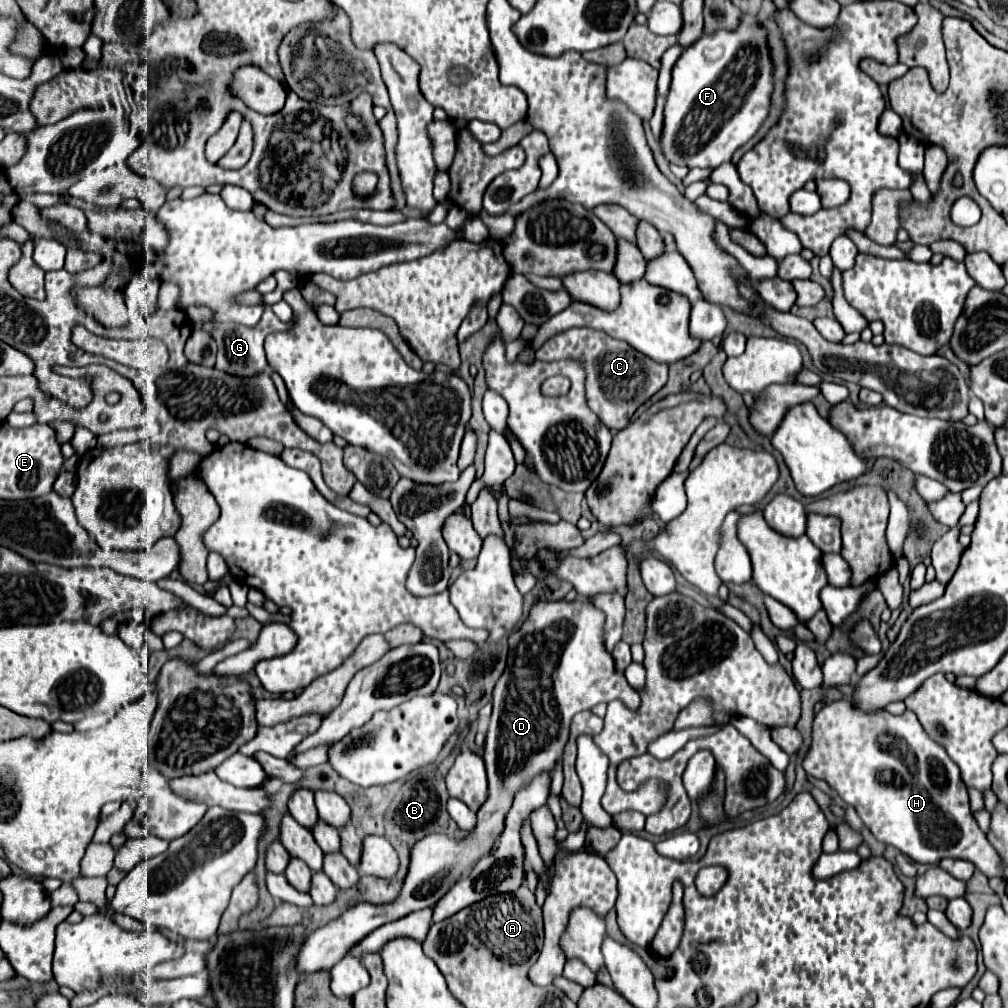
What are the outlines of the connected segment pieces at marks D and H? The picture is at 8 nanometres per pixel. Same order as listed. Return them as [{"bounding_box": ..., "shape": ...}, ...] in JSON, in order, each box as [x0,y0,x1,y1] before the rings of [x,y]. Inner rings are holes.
[{"bounding_box":[292,599,640,975],"shape":[[[564,599],[550,601],[550,603],[538,601],[532,607],[528,619],[508,639],[508,643],[510,643],[508,665],[506,665],[504,675],[498,679],[498,683],[494,687],[494,711],[490,717],[490,727],[488,727],[486,745],[484,745],[484,761],[486,761],[486,771],[488,771],[488,799],[478,809],[476,827],[462,839],[450,839],[444,833],[438,833],[438,835],[432,833],[432,835],[426,835],[424,839],[420,839],[412,847],[410,871],[404,881],[400,897],[394,903],[380,905],[380,907],[368,905],[368,903],[358,903],[352,909],[348,909],[340,919],[330,921],[328,925],[310,933],[296,955],[296,963],[292,965],[298,975],[316,973],[322,969],[328,971],[348,953],[350,947],[354,947],[362,937],[372,933],[372,929],[378,929],[384,923],[402,919],[412,911],[436,905],[448,893],[448,889],[452,889],[452,885],[464,875],[464,871],[470,873],[470,869],[482,857],[486,857],[492,851],[492,847],[498,843],[502,829],[504,829],[506,813],[512,807],[514,795],[522,787],[526,787],[534,777],[538,777],[540,773],[552,773],[552,769],[556,767],[556,763],[562,757],[564,747],[568,743],[570,723],[576,713],[592,709],[600,701],[614,701],[614,699],[620,699],[630,711],[640,709],[640,695],[634,693],[634,689],[628,685],[624,675],[616,673],[614,659],[612,659],[612,655],[606,653],[606,649],[602,645],[602,623],[604,623],[604,613],[600,609],[596,609],[590,601],[572,601],[572,603],[568,603]]]},{"bounding_box":[804,699,1002,877],"shape":[[[848,699],[826,705],[814,719],[814,741],[804,759],[804,769],[808,775],[824,779],[844,803],[854,805],[864,825],[880,843],[896,847],[914,863],[934,865],[946,857],[966,859],[974,863],[986,877],[1002,877],[1002,857],[998,857],[970,811],[968,791],[960,777],[958,765],[940,745],[930,741],[912,711],[902,715],[890,715],[888,711],[870,715],[852,707]]]}]

